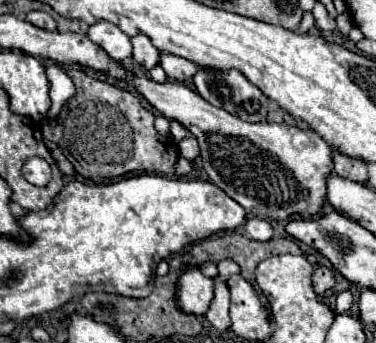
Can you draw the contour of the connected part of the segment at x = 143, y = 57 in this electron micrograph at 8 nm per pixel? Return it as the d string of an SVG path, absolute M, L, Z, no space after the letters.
M146 34L132 36L130 40L132 40L132 46L134 46L132 56L134 56L134 60L136 60L138 64L142 64L146 70L150 70L152 66L158 64L160 52L152 46L152 42L150 42L150 38L148 38Z

